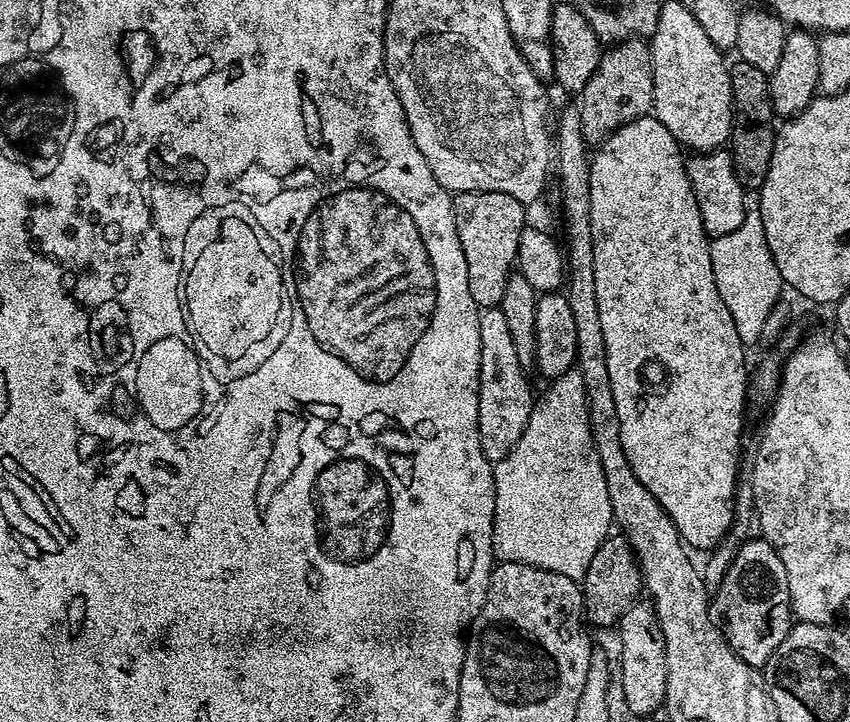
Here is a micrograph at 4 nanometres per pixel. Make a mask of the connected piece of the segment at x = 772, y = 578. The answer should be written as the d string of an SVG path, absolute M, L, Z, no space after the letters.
M755 538L742 543L736 549L736 556L730 562L730 570L722 578L722 586L711 597L710 612L716 622L716 627L726 638L726 642L752 668L763 669L768 659L774 654L778 646L786 638L786 634L792 629L794 617L792 603L790 602L790 586L786 582L786 566L782 566L782 558L770 546L770 542L763 538Z

